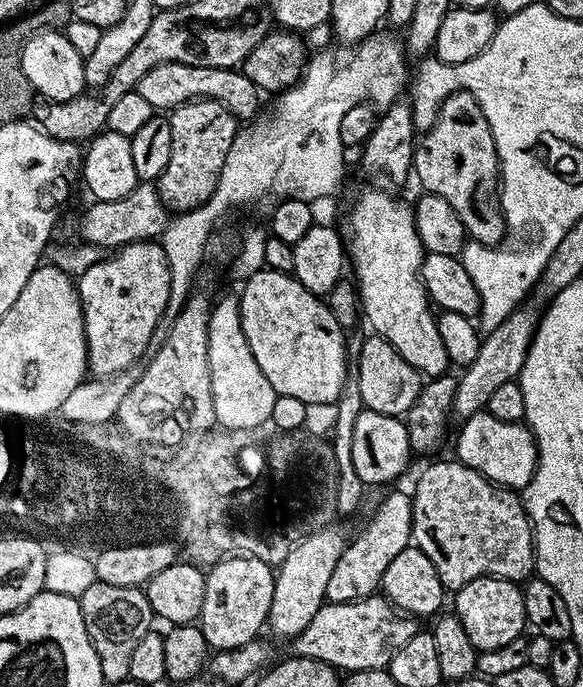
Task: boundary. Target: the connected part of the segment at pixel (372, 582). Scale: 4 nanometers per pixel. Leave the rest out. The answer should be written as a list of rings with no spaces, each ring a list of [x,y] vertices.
[[[406,491],[392,492],[376,508],[364,532],[347,543],[334,574],[330,574],[330,583],[326,586],[325,601],[329,604],[345,604],[351,600],[362,600],[371,596],[380,588],[386,574],[386,566],[402,554],[412,544],[412,498]]]

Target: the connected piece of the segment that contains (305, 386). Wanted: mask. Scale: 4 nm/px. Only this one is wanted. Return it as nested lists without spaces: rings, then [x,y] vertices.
[[[261,270],[247,277],[243,284],[244,289],[238,292],[242,334],[246,334],[250,354],[254,354],[254,362],[258,362],[262,374],[266,374],[266,382],[274,386],[277,396],[298,398],[298,402],[309,406],[335,405],[340,399],[344,383],[348,381],[349,354],[345,329],[338,326],[327,303],[306,290],[306,286],[302,286],[302,282],[298,282],[295,275],[286,272]]]

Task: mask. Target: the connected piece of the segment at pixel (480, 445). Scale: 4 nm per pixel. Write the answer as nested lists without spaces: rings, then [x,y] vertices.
[[[485,410],[474,414],[459,426],[455,459],[502,488],[527,489],[536,472],[536,438],[527,423],[502,422]]]

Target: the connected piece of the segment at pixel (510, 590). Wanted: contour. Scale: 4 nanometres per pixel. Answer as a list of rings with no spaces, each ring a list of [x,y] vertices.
[[[483,576],[455,589],[454,596],[456,617],[462,622],[470,642],[474,642],[474,646],[480,652],[498,650],[498,646],[506,646],[506,642],[514,642],[514,638],[525,635],[526,606],[519,583],[499,580],[496,576]]]

